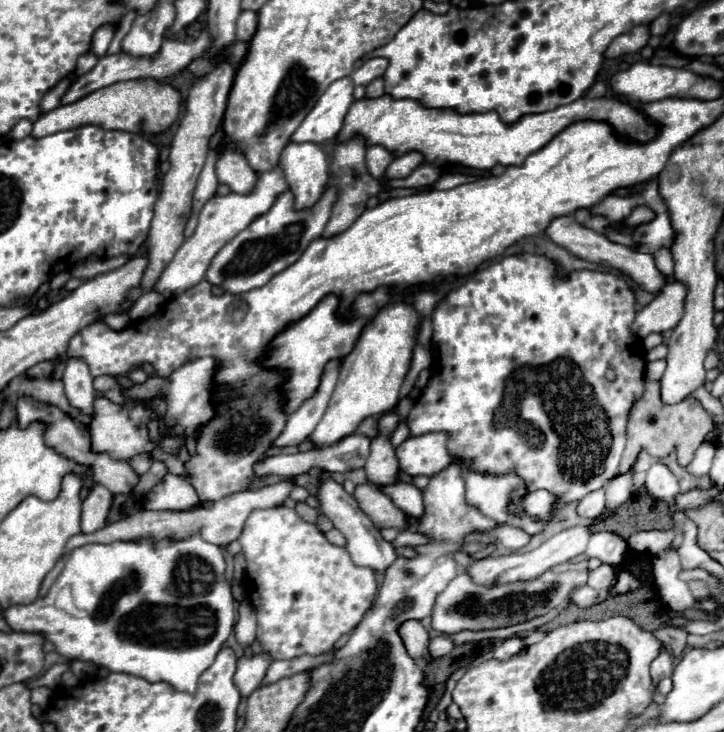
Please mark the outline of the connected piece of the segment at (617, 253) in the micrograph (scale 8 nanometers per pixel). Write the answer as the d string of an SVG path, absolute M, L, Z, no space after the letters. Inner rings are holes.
M558 216L550 222L550 226L546 228L546 234L550 236L552 242L556 242L558 246L562 246L564 250L568 250L570 254L582 258L582 260L588 260L588 262L598 262L598 264L604 264L608 268L618 268L622 270L624 274L628 274L640 288L648 290L648 292L660 292L662 286L666 284L664 280L664 274L656 268L654 264L654 258L650 254L644 254L644 252L638 252L634 248L628 248L628 246L622 246L622 244L616 244L616 242L610 242L606 236L582 226L580 222L574 220L574 216Z

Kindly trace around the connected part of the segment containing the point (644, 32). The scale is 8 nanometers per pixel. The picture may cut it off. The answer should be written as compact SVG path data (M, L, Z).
M636 26L636 28L632 28L630 32L616 36L616 38L610 42L610 46L606 48L604 56L606 56L606 58L618 58L618 56L622 56L622 54L638 52L640 48L646 46L648 38L650 38L650 28L648 28L648 26Z

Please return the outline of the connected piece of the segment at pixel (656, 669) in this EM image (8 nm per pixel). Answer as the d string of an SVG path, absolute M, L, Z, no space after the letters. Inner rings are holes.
M662 646L658 656L650 664L650 676L652 676L652 692L656 692L656 682L664 676L670 676L674 670L674 656Z

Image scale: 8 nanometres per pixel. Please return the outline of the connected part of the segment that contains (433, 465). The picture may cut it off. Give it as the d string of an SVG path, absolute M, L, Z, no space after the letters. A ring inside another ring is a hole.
M442 432L406 438L396 448L396 458L400 470L410 476L434 476L452 462L452 456L448 456L446 450L446 434Z

